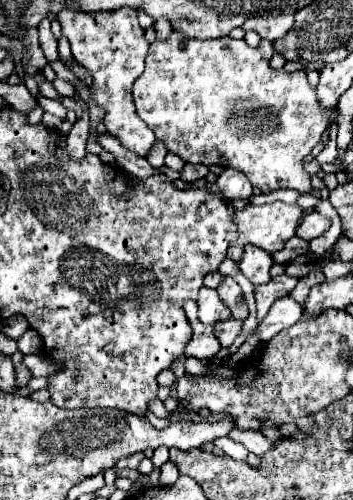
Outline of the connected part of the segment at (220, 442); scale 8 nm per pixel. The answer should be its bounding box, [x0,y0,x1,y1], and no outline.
[214,436,248,462]

